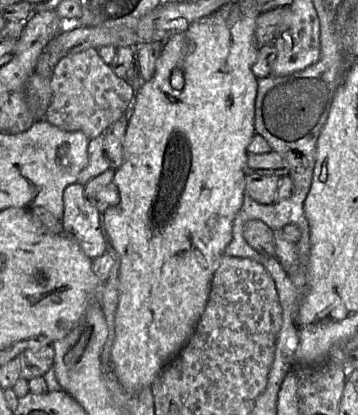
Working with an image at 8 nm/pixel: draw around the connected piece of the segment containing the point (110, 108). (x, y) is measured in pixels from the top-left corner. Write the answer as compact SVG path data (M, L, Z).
M90 47L61 58L51 75L52 99L45 112L44 120L64 131L81 131L89 139L102 135L105 130L127 113L129 114L134 90L131 84L118 77L111 66L99 56L96 48Z

